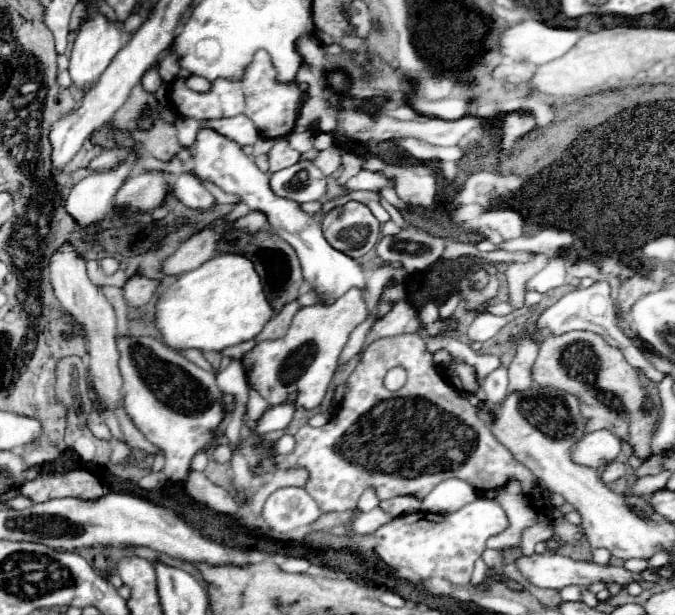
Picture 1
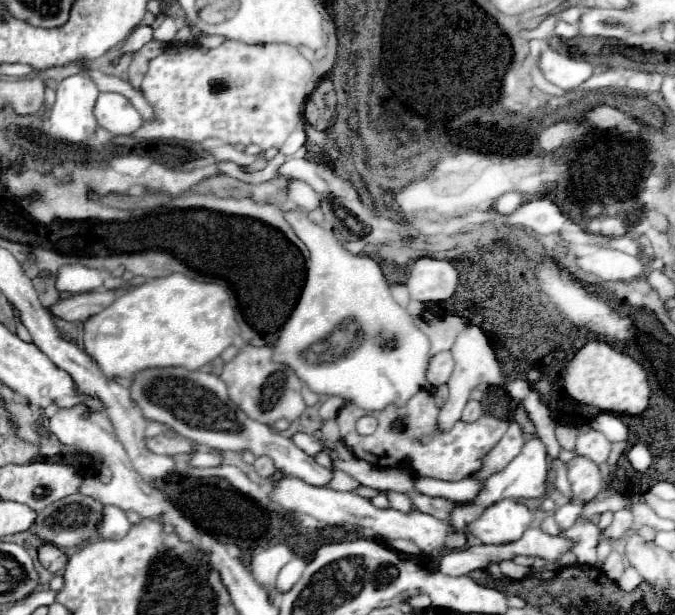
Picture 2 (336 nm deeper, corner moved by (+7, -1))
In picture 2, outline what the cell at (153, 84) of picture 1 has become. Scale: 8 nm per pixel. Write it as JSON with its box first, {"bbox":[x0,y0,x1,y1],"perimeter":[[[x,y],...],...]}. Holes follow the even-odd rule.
{"bbox":[95,93,143,135],"perimeter":[[[101,93],[95,105],[97,123],[111,135],[133,135],[139,131],[143,119],[131,101],[121,93]]]}

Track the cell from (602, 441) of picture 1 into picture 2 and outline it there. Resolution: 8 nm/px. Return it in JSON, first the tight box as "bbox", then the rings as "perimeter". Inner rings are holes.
{"bbox":[449,435,549,531],"perimeter":[[[535,435],[529,441],[525,441],[523,451],[501,471],[491,475],[485,481],[485,489],[467,505],[453,509],[451,517],[449,517],[449,525],[457,531],[463,531],[467,523],[475,521],[479,517],[479,511],[483,511],[483,507],[489,507],[491,503],[497,503],[501,499],[523,499],[523,497],[545,497],[549,489],[549,455],[547,455],[547,445]]]}

